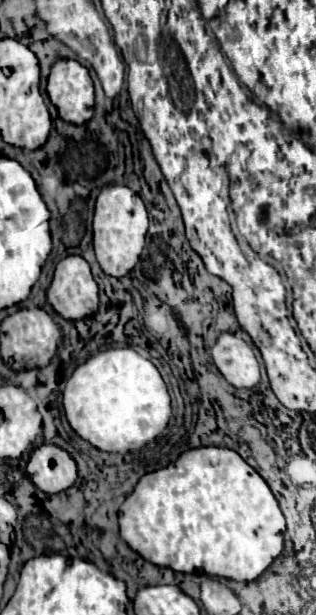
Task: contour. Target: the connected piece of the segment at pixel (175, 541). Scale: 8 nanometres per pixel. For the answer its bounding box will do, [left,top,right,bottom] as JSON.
[120,448,286,582]

